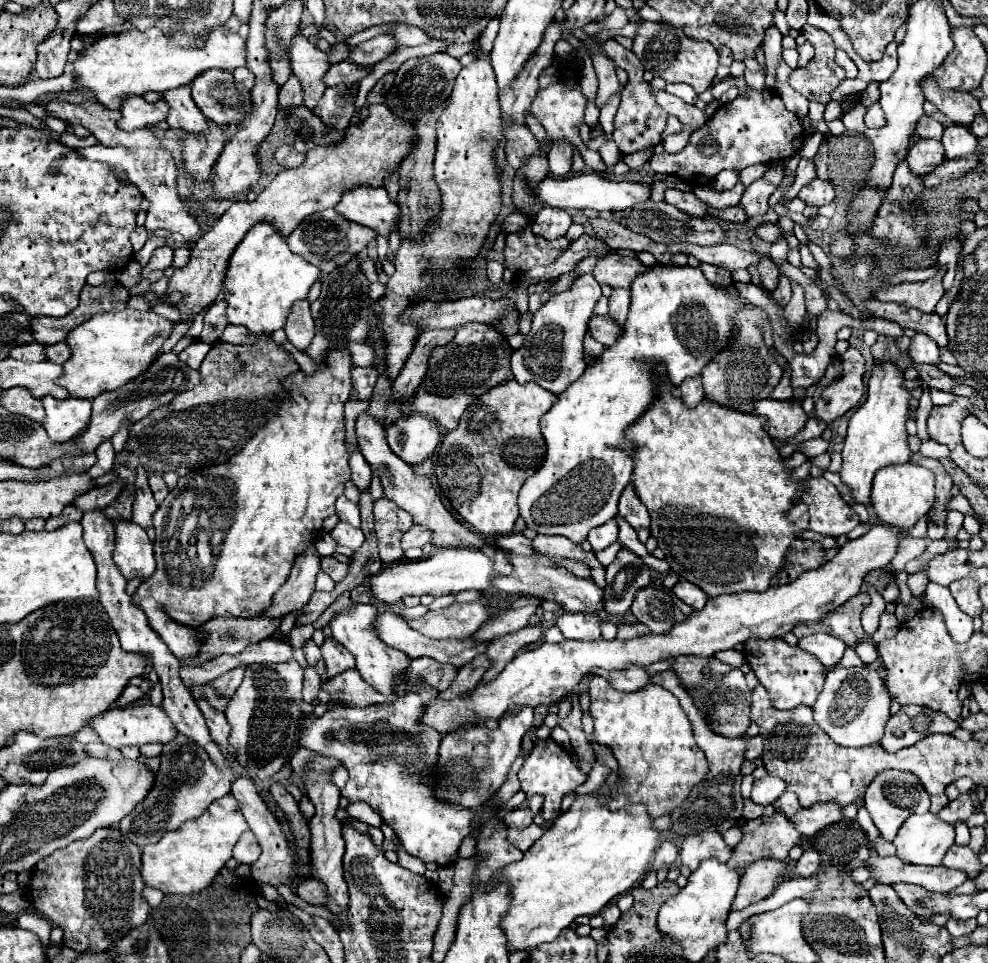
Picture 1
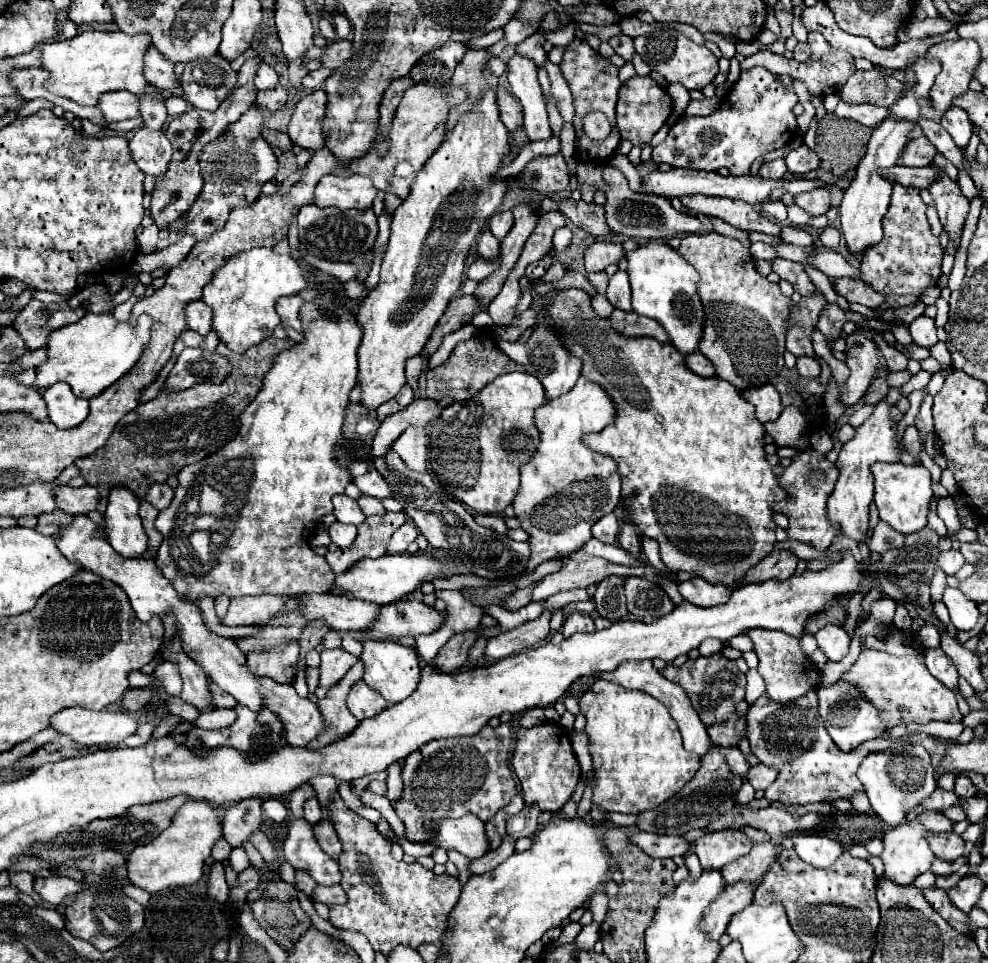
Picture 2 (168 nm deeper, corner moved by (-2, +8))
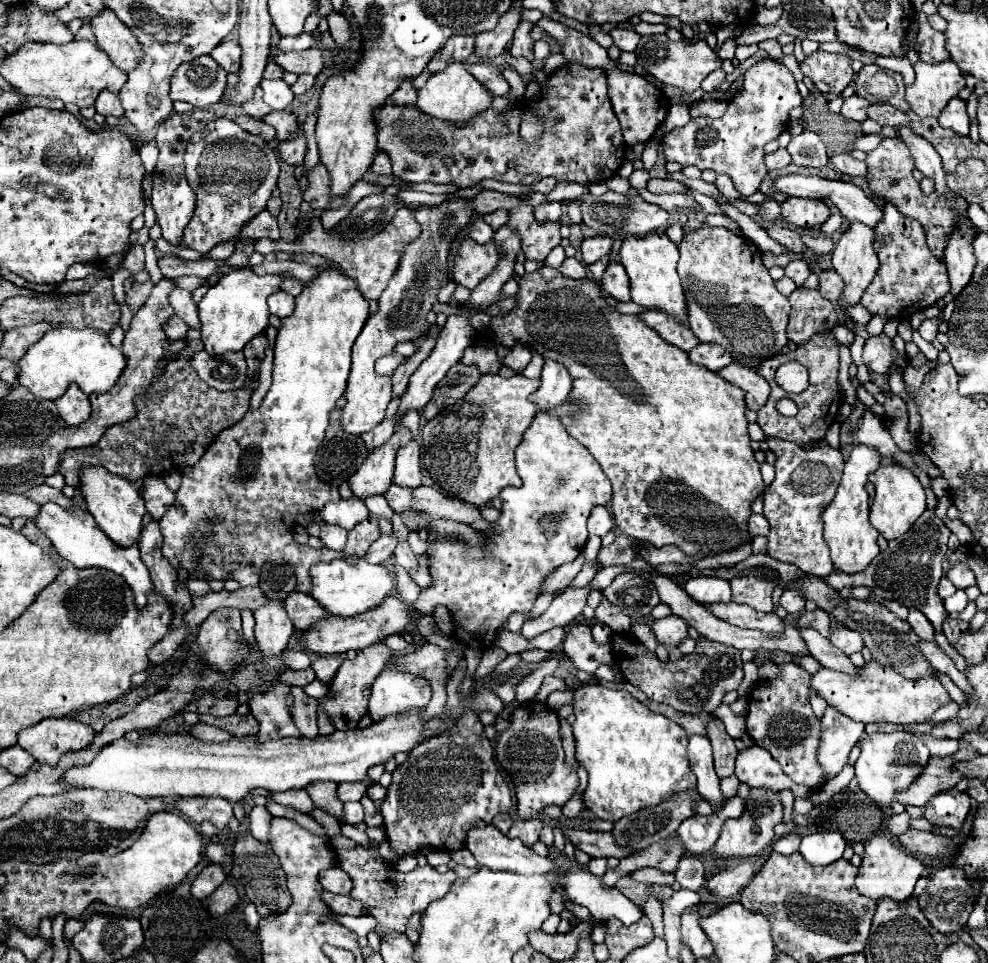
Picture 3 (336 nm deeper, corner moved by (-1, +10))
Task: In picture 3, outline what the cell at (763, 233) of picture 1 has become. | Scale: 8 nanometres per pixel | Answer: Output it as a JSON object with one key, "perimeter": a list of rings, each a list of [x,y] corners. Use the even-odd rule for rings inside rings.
{"perimeter":[[[803,234],[803,242],[815,254],[829,254],[833,250],[833,246],[835,246],[829,236],[815,236],[815,238],[811,238],[809,234]]]}

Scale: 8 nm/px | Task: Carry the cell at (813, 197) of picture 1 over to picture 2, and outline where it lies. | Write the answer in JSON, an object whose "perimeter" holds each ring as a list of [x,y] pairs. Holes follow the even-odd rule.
{"perimeter":[[[822,186],[818,190],[802,192],[800,196],[794,196],[794,200],[796,200],[794,204],[804,208],[810,216],[820,216],[820,214],[826,214],[826,210],[830,208],[830,190]]]}

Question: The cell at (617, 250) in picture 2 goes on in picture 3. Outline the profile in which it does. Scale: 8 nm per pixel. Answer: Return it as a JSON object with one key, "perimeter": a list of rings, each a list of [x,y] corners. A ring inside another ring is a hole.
{"perimeter":[[[593,236],[581,242],[581,254],[583,254],[583,262],[589,266],[593,262],[597,262],[599,258],[607,256],[611,252],[613,240],[609,236]]]}

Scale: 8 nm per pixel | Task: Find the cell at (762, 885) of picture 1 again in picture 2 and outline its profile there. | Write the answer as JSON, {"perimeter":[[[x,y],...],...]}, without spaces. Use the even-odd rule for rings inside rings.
{"perimeter":[[[736,882],[732,886],[728,886],[708,908],[702,920],[704,930],[718,940],[724,932],[726,926],[730,922],[730,918],[738,912],[742,912],[746,906],[752,904],[752,896],[754,896],[756,884],[754,882]]]}

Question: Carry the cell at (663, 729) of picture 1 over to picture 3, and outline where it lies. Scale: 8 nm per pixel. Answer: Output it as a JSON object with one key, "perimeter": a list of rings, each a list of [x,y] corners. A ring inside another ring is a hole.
{"perimeter":[[[589,684],[575,690],[575,724],[573,736],[577,742],[575,760],[587,770],[589,786],[583,802],[599,820],[617,822],[643,808],[657,806],[681,790],[695,788],[695,776],[687,758],[687,732],[673,720],[651,712],[625,690],[611,690],[601,684]]]}

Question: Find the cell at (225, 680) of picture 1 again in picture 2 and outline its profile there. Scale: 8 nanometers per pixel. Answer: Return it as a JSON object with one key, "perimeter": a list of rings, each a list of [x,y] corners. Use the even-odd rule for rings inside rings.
{"perimeter":[[[210,682],[210,692],[212,692],[212,696],[214,696],[214,704],[216,704],[218,708],[232,708],[232,706],[236,704],[234,696],[222,692],[214,682]]]}

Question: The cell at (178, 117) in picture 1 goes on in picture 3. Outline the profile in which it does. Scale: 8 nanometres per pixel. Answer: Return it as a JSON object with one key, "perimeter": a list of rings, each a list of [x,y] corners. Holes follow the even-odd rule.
{"perimeter":[[[103,8],[89,20],[89,24],[95,34],[95,44],[109,56],[113,64],[117,64],[117,68],[129,72],[143,56],[141,46],[135,42],[129,28],[115,16],[113,10]]]}

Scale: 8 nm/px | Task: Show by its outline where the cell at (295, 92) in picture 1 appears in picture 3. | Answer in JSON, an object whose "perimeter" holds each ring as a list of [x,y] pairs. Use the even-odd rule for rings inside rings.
{"perimeter":[[[257,88],[255,90],[255,94],[253,94],[253,100],[247,100],[243,106],[243,112],[247,114],[247,116],[251,116],[251,118],[255,118],[255,120],[261,120],[263,116],[267,116],[269,114],[269,106],[263,102],[263,96],[261,96],[261,88]]]}

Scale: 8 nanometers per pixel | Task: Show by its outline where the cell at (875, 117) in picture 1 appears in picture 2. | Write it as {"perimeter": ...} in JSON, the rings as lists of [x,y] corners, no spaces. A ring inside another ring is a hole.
{"perimeter":[[[840,100],[838,108],[834,110],[836,116],[840,118],[850,118],[856,120],[868,128],[876,128],[888,114],[888,108],[880,108],[874,104],[846,104]]]}

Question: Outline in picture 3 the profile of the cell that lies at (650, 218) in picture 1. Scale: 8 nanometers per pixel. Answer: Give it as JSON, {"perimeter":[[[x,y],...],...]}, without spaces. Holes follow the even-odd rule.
{"perimeter":[[[607,192],[603,196],[593,196],[593,194],[581,194],[573,198],[581,202],[581,212],[583,212],[583,224],[593,228],[597,234],[611,236],[611,238],[625,238],[625,236],[645,236],[649,232],[657,232],[659,228],[669,226],[669,212],[655,206],[647,204],[641,196],[631,196],[627,198],[625,194],[617,192]]]}

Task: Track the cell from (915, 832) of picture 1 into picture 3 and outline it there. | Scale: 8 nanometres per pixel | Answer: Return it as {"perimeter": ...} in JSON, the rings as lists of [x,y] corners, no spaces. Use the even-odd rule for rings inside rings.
{"perimeter":[[[879,834],[865,844],[865,854],[859,866],[855,886],[859,892],[863,892],[863,896],[875,902],[887,900],[887,898],[901,902],[913,892],[921,872],[923,872],[923,864],[913,854],[909,854],[891,834]]]}

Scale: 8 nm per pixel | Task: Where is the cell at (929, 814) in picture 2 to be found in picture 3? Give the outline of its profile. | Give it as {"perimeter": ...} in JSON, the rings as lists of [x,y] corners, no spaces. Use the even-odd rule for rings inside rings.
{"perimeter":[[[895,814],[895,816],[891,816],[889,818],[889,822],[887,822],[887,832],[889,834],[893,834],[893,836],[899,836],[899,834],[903,834],[903,832],[907,832],[909,830],[909,814]]]}

